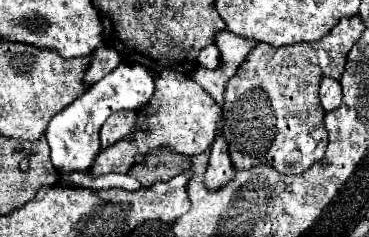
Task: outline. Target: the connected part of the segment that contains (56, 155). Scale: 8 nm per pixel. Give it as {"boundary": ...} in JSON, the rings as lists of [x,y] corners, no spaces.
{"boundary":[[[120,63],[116,71],[100,79],[88,93],[78,97],[74,103],[64,107],[46,127],[48,145],[52,149],[52,163],[60,173],[90,173],[96,155],[100,151],[100,127],[104,121],[122,107],[140,109],[148,103],[154,91],[154,75],[138,63]]]}

